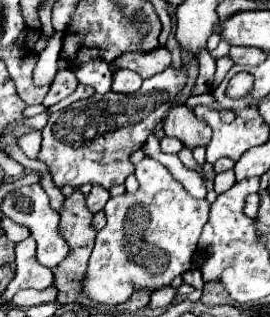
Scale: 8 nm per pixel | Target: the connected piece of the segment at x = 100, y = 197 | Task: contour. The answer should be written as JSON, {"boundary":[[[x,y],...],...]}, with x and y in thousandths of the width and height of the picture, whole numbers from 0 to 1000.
{"boundary":[[[341,590],[333,609],[326,609],[326,621],[319,621],[319,653],[341,672],[363,672],[370,659],[385,659],[385,647],[393,647],[400,628],[407,628],[400,596],[385,596],[385,590]]]}

